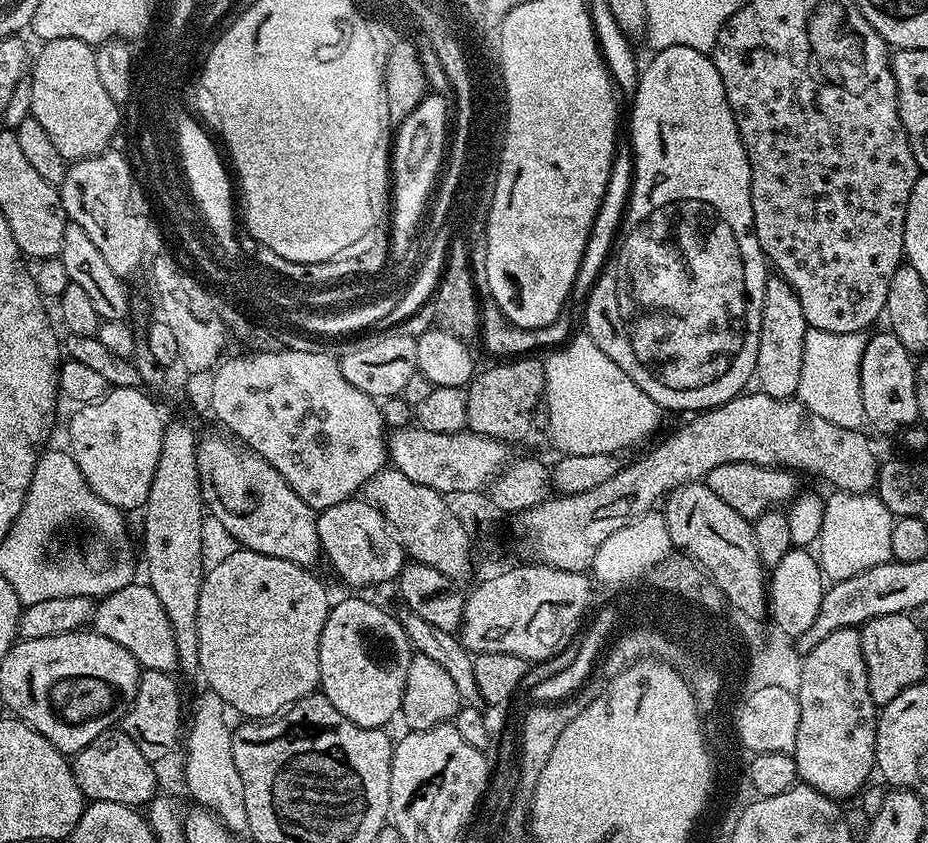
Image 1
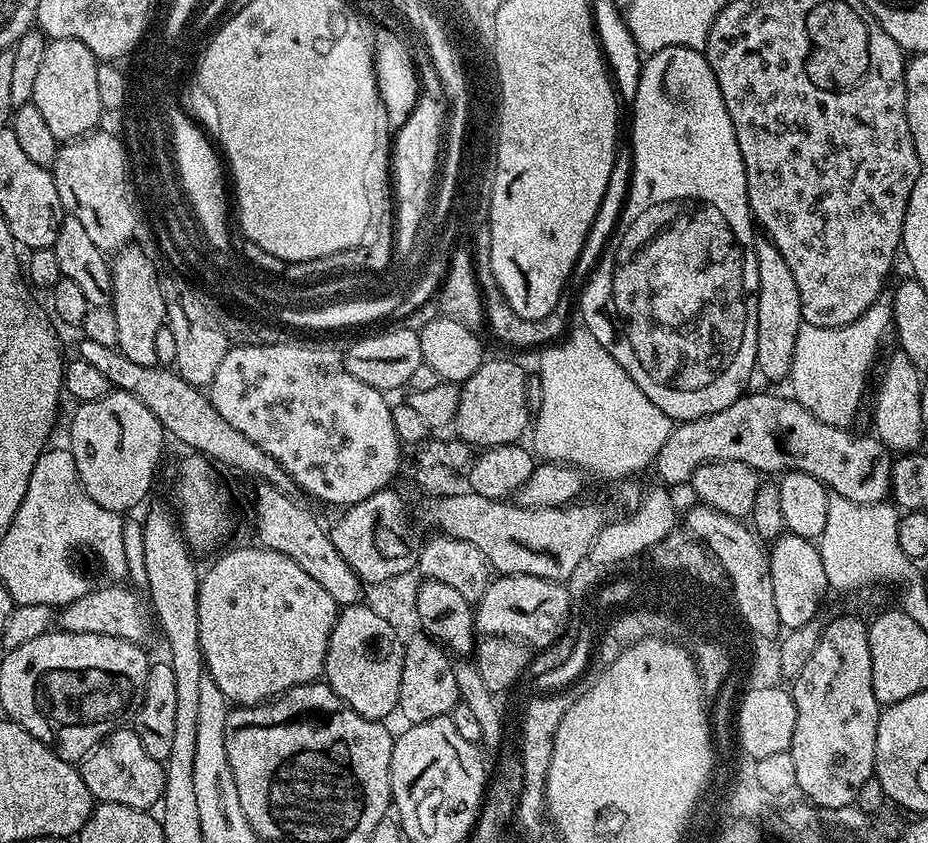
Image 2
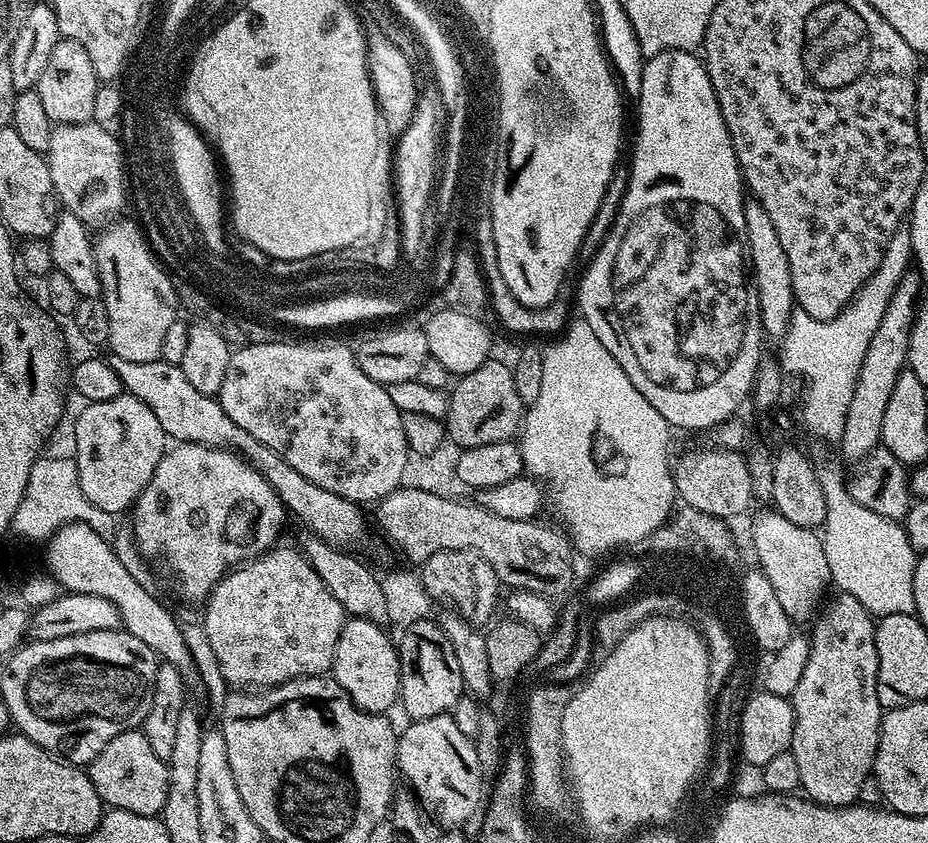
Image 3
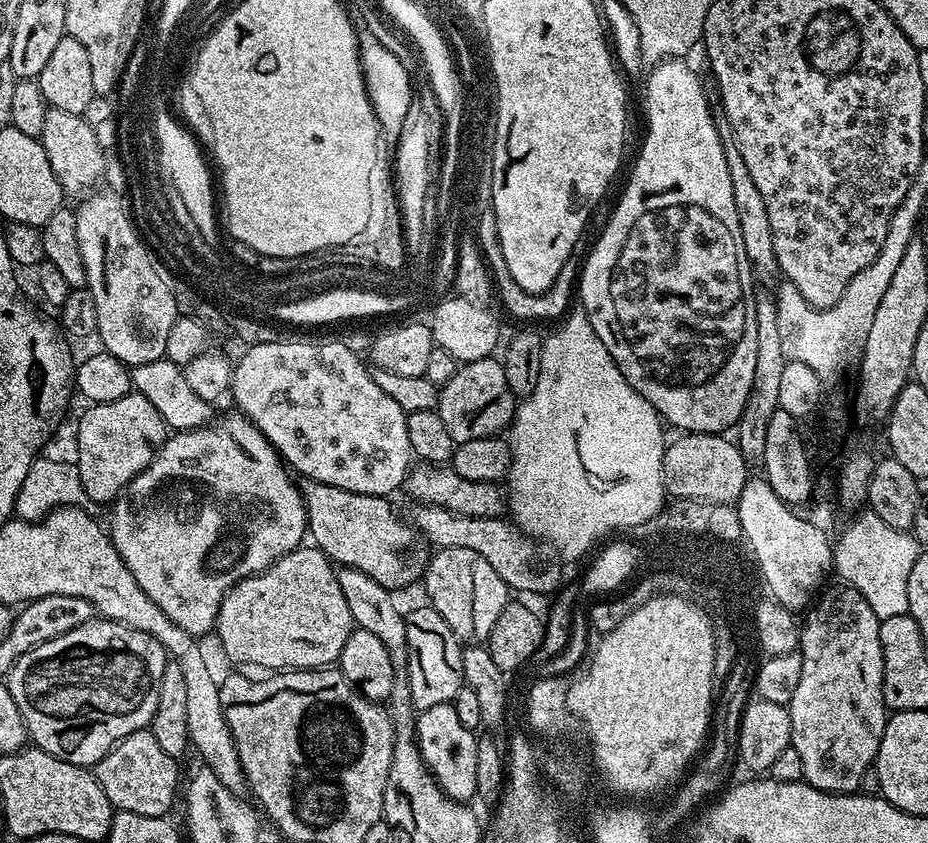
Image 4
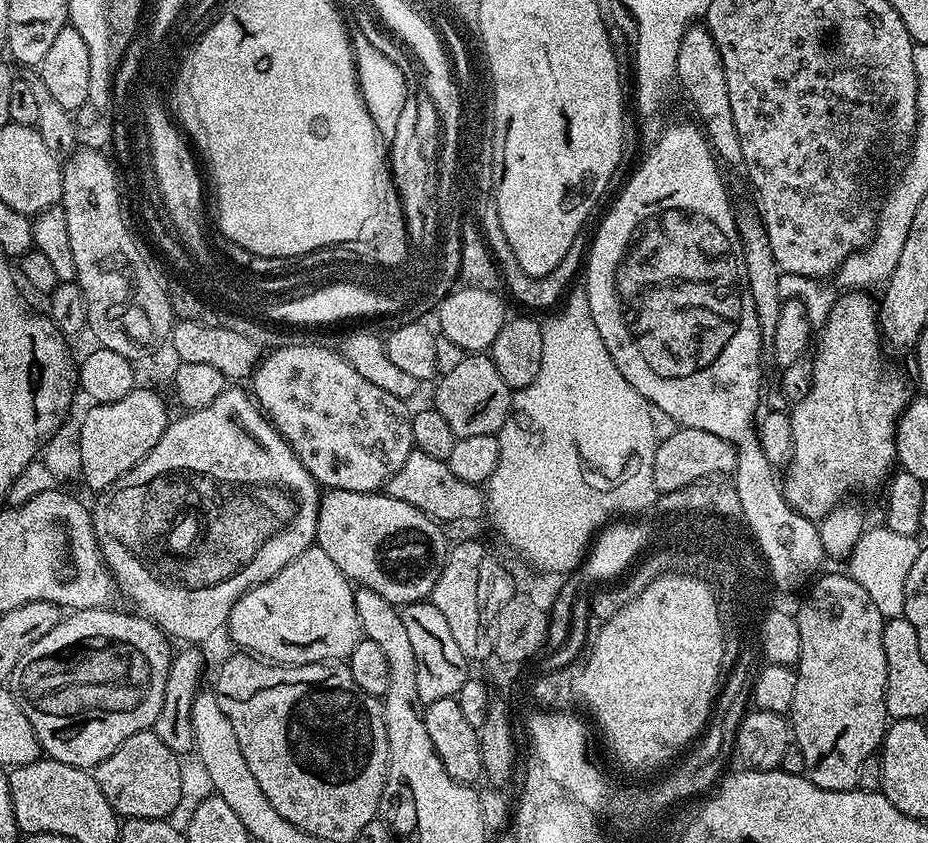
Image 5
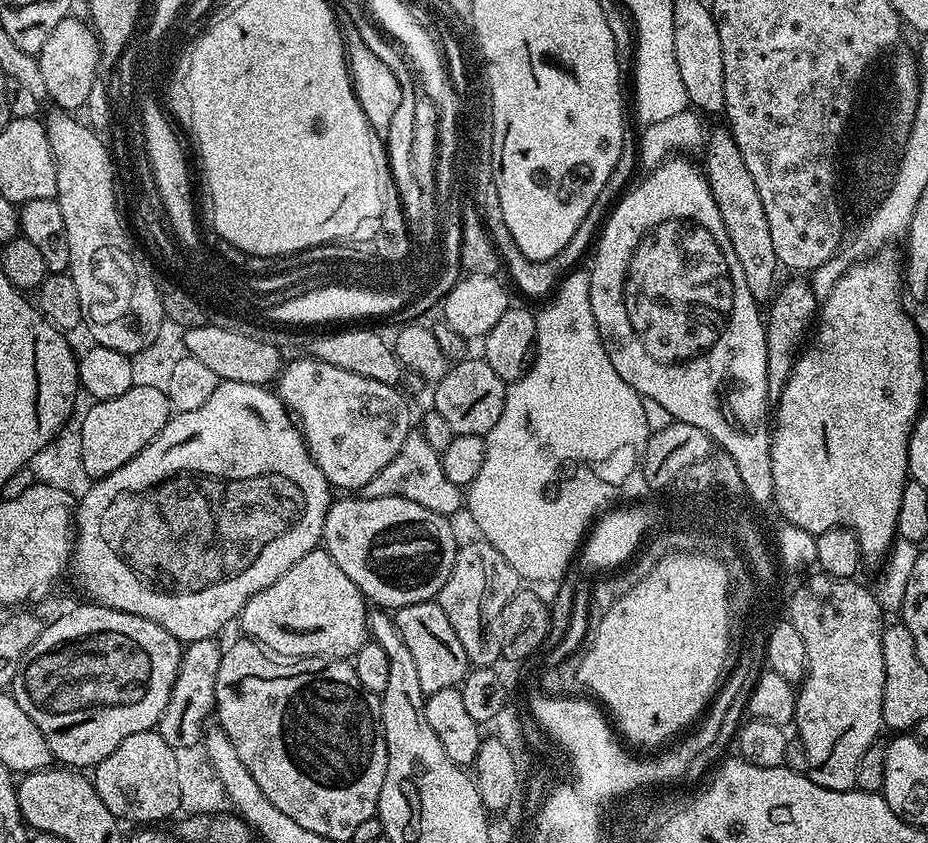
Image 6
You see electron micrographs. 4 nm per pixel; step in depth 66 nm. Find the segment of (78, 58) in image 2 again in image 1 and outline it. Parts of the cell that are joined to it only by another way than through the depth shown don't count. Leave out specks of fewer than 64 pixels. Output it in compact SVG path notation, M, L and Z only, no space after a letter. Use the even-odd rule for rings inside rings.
M54 38L45 40L39 45L40 53L35 53L30 64L30 106L32 116L46 130L50 142L54 142L58 154L66 161L73 162L97 156L109 147L107 145L116 136L116 131L122 126L121 105L106 94L101 80L98 78L98 62L96 61L96 48L91 44L82 42L78 38Z

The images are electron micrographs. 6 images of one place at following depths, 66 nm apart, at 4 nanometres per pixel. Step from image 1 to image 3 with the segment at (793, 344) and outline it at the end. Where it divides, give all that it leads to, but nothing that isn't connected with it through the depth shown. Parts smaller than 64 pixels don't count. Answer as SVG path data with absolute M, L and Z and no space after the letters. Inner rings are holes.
M754 198L744 201L744 217L746 218L746 242L750 261L750 280L756 285L758 294L758 310L760 326L765 337L782 338L790 326L793 308L797 307L794 286L790 278L790 261L782 250L782 242L774 230L770 214L766 214L762 202Z

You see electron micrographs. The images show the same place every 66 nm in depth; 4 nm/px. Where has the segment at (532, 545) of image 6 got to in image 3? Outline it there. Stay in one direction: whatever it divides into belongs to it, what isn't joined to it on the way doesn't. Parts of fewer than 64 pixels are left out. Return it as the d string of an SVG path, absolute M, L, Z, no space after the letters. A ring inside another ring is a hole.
M576 318L576 321L573 319L564 328L562 335L552 341L554 342L549 348L543 349L542 390L538 394L538 402L527 405L522 417L522 427L518 433L520 461L524 463L524 472L546 485L547 503L549 505L552 503L553 510L560 515L561 522L559 521L559 523L566 529L566 535L573 549L579 555L581 552L584 556L600 556L603 552L610 551L611 548L622 547L623 544L637 543L636 545L639 545L667 523L678 504L670 460L668 464L670 426L666 422L666 418L662 418L662 414L658 414L658 410L654 410L654 406L650 406L650 402L646 402L646 398L642 398L642 394L630 382L630 378L626 378L626 370L622 370L622 366L618 366L618 362L614 362L610 350L606 350L606 346L602 346L602 342L598 342L598 338L594 338L594 330L590 330L590 326L583 318Z

